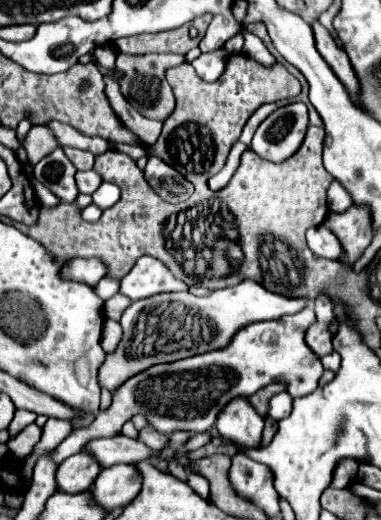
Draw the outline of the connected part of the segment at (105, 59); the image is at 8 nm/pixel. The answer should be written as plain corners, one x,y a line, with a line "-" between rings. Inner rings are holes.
105,44
105,46
95,48
93,52
95,52
95,56
97,56
97,62
99,62
103,68
107,68
107,70
115,68
115,56
117,56
117,52
115,52
113,46

